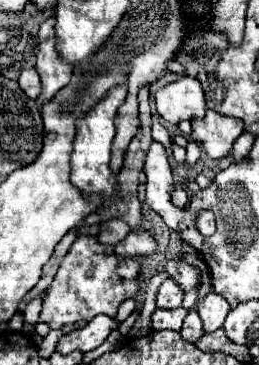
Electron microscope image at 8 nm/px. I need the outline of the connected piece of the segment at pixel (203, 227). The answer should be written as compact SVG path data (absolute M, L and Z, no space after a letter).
M201 211L197 217L197 229L203 235L209 235L209 231L215 231L215 217L211 211Z

